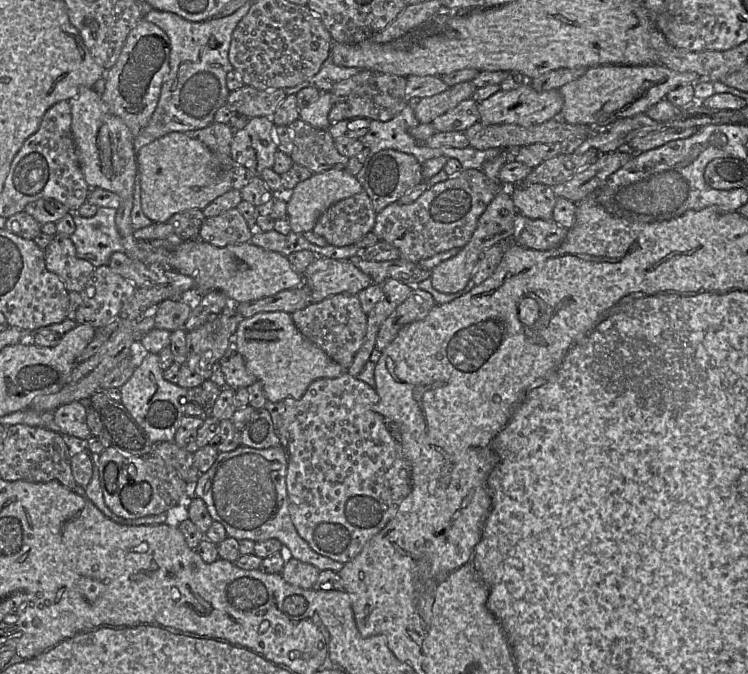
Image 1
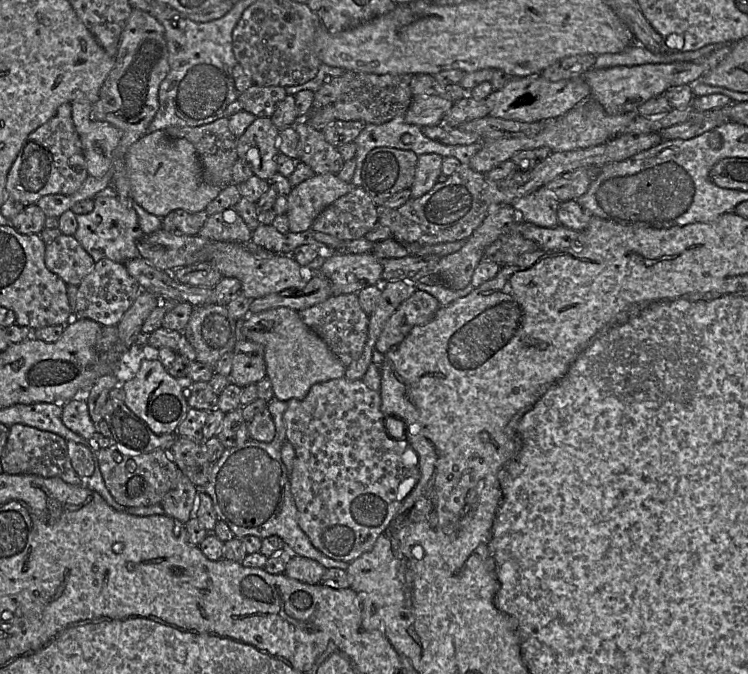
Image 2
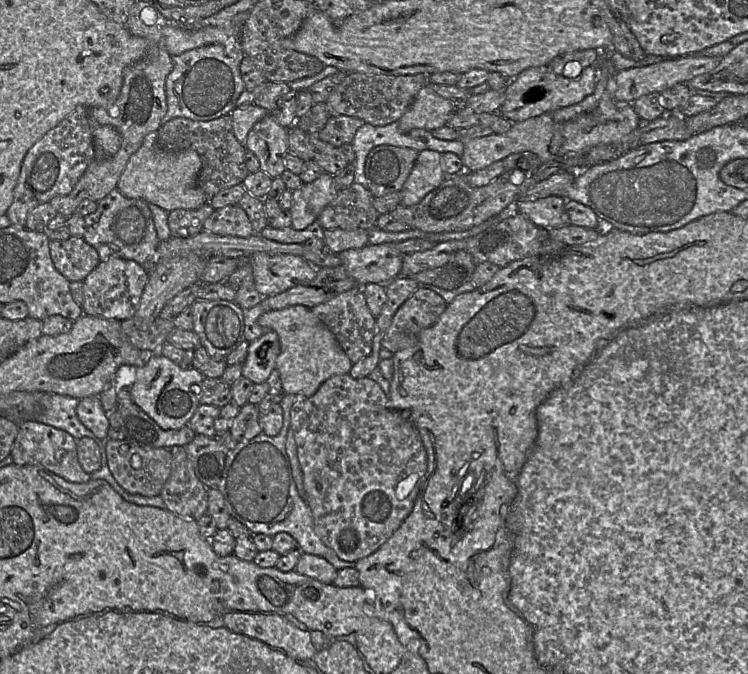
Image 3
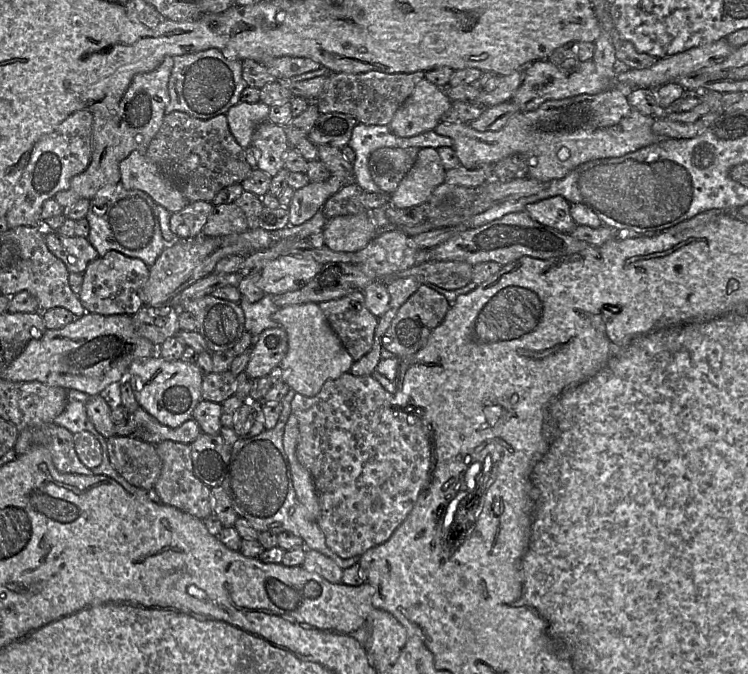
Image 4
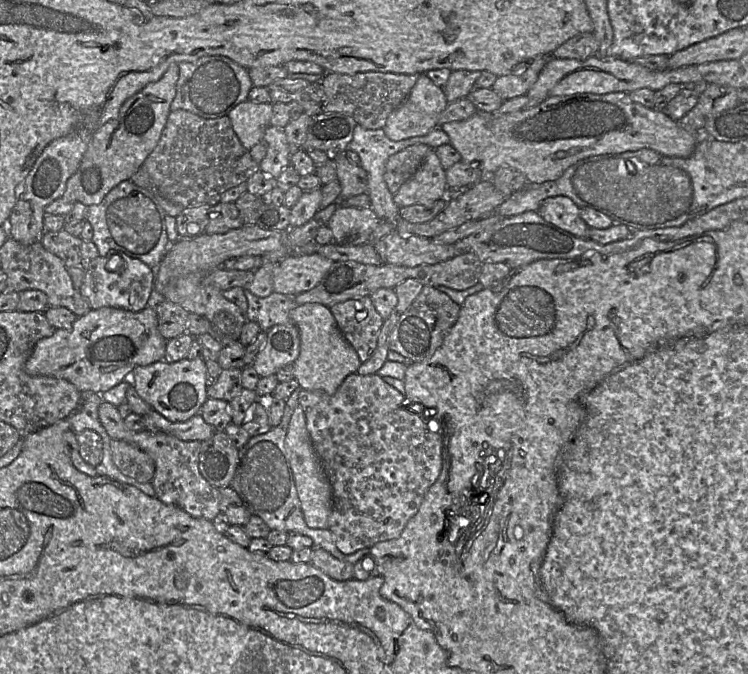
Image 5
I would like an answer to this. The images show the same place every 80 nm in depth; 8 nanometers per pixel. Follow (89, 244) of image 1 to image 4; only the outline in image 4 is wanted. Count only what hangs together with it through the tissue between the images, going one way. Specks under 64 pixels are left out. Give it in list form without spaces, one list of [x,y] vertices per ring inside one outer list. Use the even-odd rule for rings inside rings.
[[[120,182],[115,186],[102,188],[91,199],[90,208],[85,219],[89,222],[90,231],[87,240],[98,251],[99,257],[105,256],[109,251],[118,251],[126,256],[137,258],[151,267],[167,246],[159,224],[158,212],[150,205],[157,205],[147,193],[140,190],[126,189]]]

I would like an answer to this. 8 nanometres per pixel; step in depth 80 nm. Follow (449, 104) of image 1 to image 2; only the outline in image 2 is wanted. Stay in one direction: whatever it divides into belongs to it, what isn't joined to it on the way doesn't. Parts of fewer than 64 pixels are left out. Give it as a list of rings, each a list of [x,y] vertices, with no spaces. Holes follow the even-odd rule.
[[[435,95],[413,96],[404,118],[408,124],[421,127],[436,126],[443,123],[454,102]]]

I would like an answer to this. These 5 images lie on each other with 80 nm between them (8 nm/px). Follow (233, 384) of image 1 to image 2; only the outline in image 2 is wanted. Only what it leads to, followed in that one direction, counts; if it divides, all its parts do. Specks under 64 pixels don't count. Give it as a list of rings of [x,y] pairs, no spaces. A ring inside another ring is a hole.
[[[239,339],[233,353],[230,383],[243,388],[249,384],[256,384],[266,376],[264,347],[261,344]]]

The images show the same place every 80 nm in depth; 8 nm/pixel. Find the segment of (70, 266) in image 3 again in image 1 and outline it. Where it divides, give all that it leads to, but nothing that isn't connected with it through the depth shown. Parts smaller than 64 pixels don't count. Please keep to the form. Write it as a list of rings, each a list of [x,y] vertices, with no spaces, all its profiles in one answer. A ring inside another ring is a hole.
[[[57,233],[44,251],[47,270],[58,275],[68,292],[81,292],[95,267],[77,256],[71,238]]]

